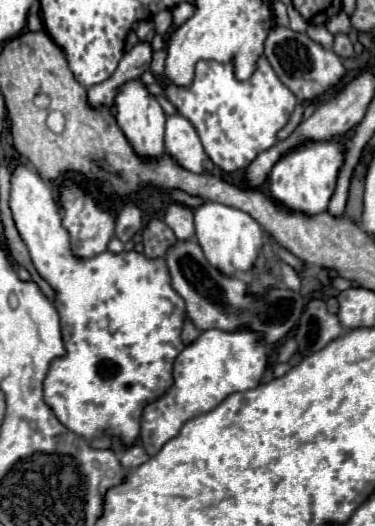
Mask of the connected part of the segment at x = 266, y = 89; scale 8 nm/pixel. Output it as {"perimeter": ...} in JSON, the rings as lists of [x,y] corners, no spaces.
{"perimeter":[[[264,54],[256,60],[256,72],[248,80],[236,78],[234,60],[226,64],[200,60],[190,86],[176,86],[170,80],[160,80],[152,84],[150,90],[152,94],[168,98],[174,108],[194,124],[206,154],[224,172],[244,170],[258,154],[276,146],[276,134],[288,124],[298,102],[290,88],[278,80]]]}

